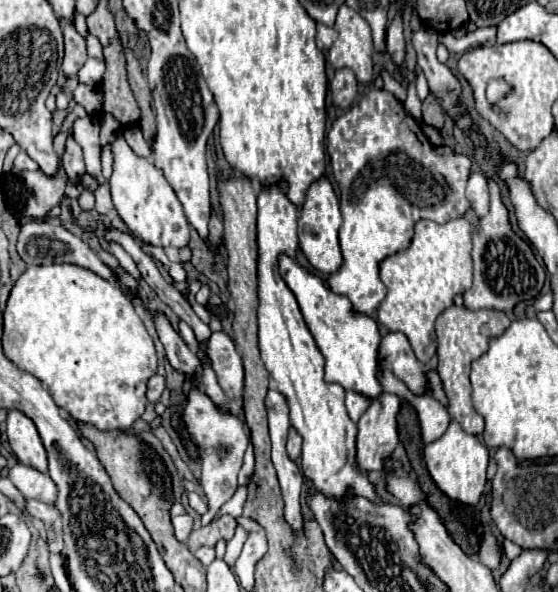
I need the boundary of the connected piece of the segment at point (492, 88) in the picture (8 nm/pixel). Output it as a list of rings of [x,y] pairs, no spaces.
[[[493,79],[493,81],[489,81],[485,93],[487,93],[487,101],[489,101],[489,105],[493,107],[495,113],[501,113],[501,109],[497,107],[497,103],[499,103],[501,97],[505,97],[509,91],[511,91],[511,85],[509,85],[507,81],[501,81],[501,79]]]

